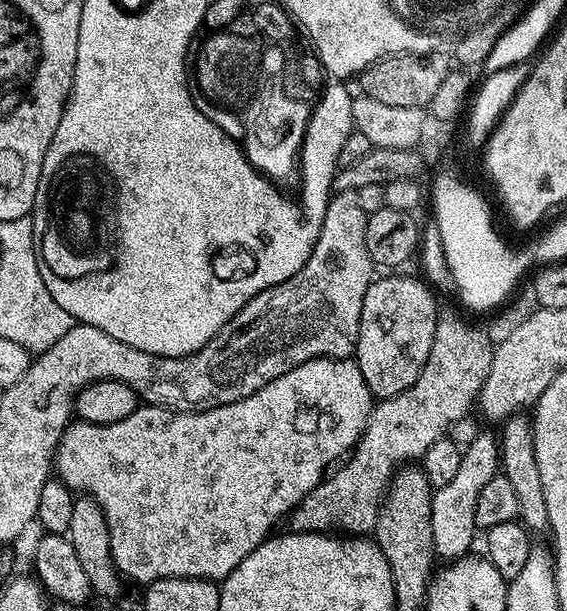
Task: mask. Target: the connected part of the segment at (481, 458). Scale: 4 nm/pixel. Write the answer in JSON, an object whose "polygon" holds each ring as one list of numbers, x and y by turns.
{"polygon":[[486,432,478,434,477,438,464,447,461,463,456,475,443,488,434,490,431,504,431,532,435,540,435,554,438,559,456,560,466,557,473,546,473,534,478,533,475,524,475,504,479,500,479,492,487,480,491,480,499,472,499,442]]}

